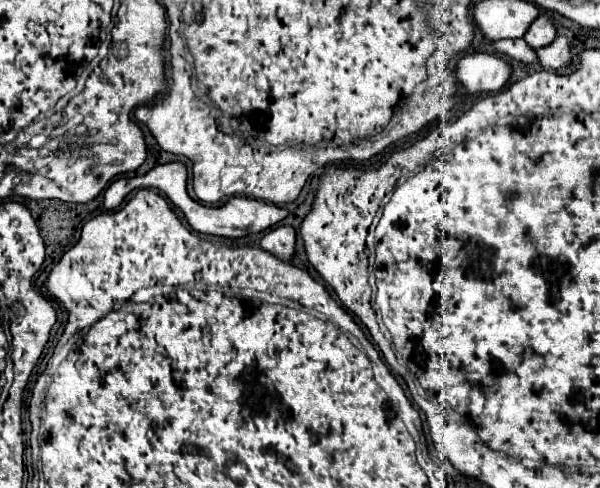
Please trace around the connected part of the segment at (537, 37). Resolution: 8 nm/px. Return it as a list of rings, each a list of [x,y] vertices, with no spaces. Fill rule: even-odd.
[[[537,16],[537,20],[533,20],[533,24],[523,36],[523,40],[531,48],[541,48],[545,44],[551,44],[553,38],[555,38],[555,26],[547,16]]]

